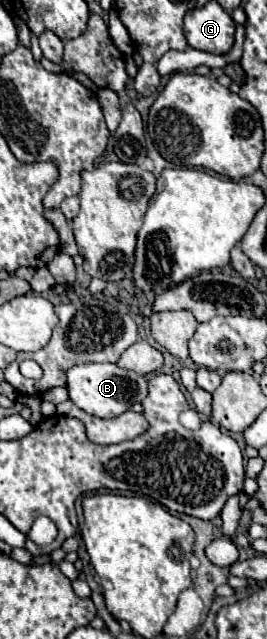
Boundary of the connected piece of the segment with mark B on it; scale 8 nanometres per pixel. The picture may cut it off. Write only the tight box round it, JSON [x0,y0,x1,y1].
[66,364,148,418]

